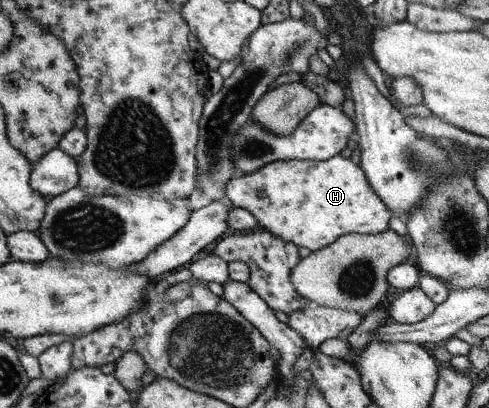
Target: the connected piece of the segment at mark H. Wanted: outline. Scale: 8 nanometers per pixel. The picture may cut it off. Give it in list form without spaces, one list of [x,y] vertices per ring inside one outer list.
[[[340,155],[321,162],[273,161],[253,172],[235,174],[224,185],[224,193],[229,204],[251,213],[259,228],[311,253],[347,233],[382,233],[391,218],[391,211],[371,190],[359,165]]]

